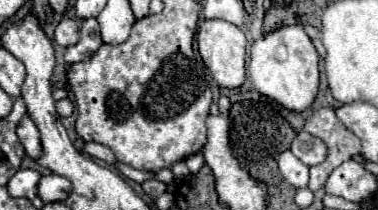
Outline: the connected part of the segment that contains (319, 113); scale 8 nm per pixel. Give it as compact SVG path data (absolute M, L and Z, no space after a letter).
M331 107L317 109L303 125L305 133L311 133L319 137L327 145L327 159L315 167L311 167L311 179L309 189L317 191L325 185L327 177L335 167L339 167L343 161L353 159L361 151L359 139L339 123L335 117L335 111Z

